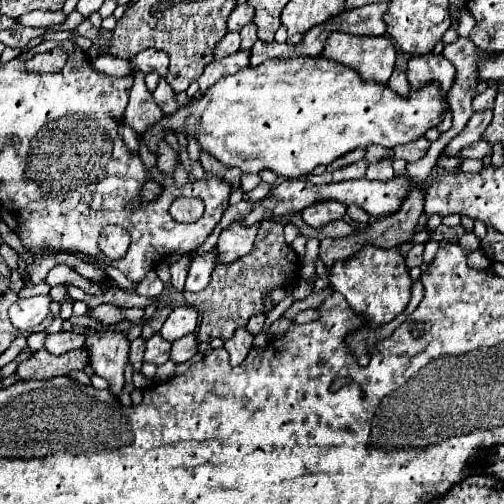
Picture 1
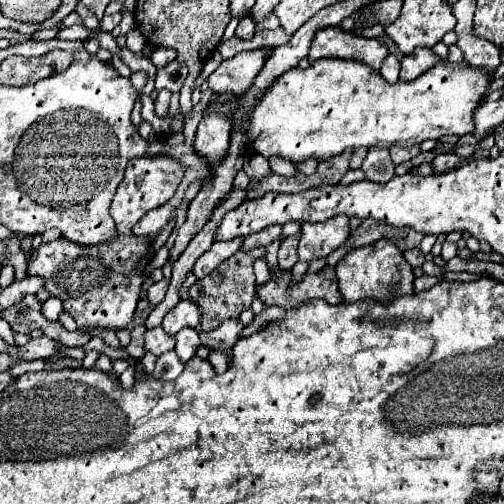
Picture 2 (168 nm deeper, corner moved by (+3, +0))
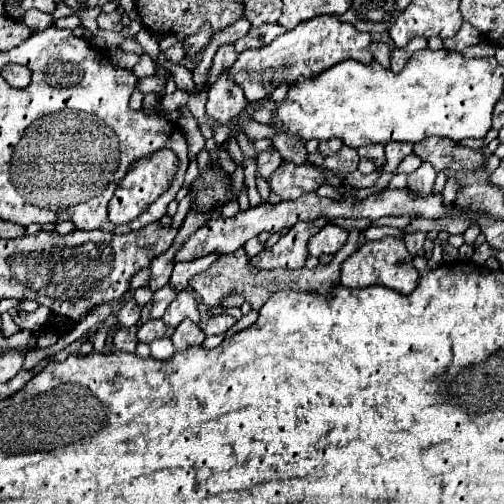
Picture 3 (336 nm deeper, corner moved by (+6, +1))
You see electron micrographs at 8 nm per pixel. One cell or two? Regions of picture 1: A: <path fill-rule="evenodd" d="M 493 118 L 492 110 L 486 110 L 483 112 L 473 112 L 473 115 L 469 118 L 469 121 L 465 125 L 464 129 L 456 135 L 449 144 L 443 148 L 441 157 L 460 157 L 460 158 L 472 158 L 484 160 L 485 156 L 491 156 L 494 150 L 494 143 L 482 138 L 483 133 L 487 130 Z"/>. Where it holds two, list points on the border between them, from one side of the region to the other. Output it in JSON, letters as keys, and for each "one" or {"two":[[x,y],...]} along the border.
{"A":{"two":[[482,138],[465,146],[459,152],[460,156]]}}

